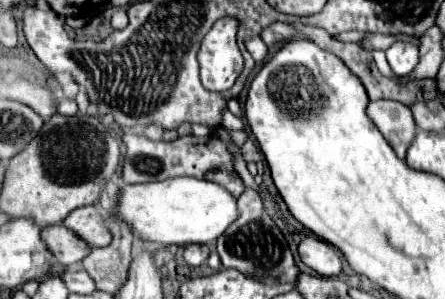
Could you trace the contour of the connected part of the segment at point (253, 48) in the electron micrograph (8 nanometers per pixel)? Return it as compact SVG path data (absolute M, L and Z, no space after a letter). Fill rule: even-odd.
M258 35L246 39L246 49L248 49L248 53L254 57L256 63L264 61L264 57L266 57L266 53L268 53L268 47L264 45L264 41L262 41Z

